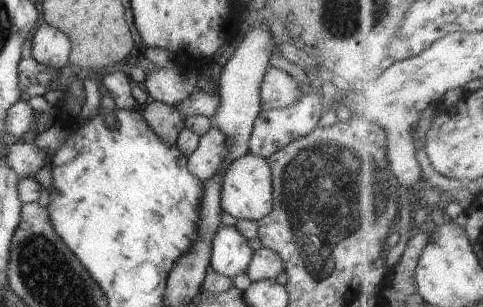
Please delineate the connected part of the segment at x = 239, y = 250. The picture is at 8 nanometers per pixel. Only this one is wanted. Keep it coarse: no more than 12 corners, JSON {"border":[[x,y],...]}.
{"border":[[220,226],[211,242],[210,268],[233,279],[253,251],[234,226]]}

